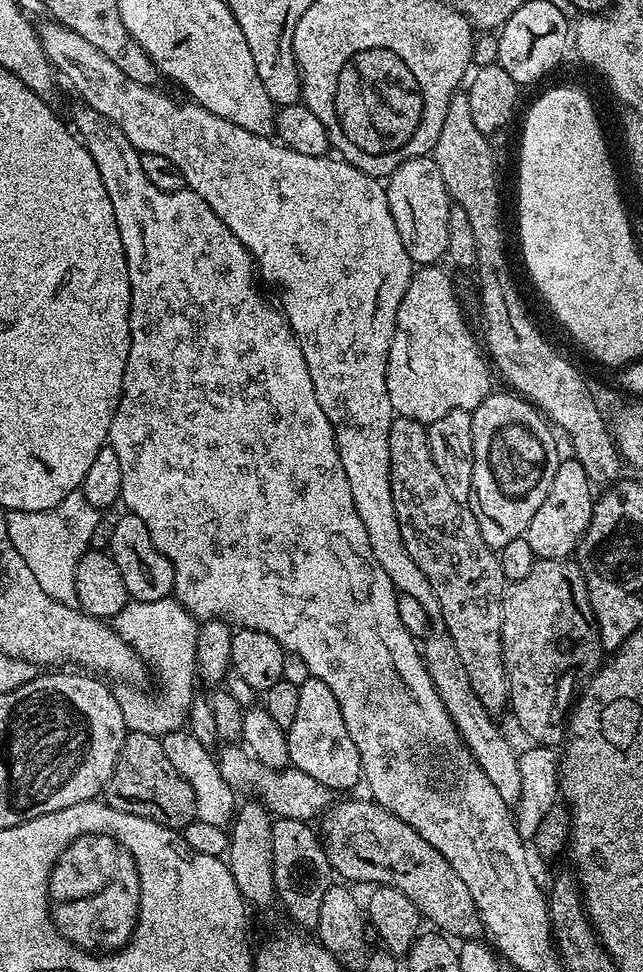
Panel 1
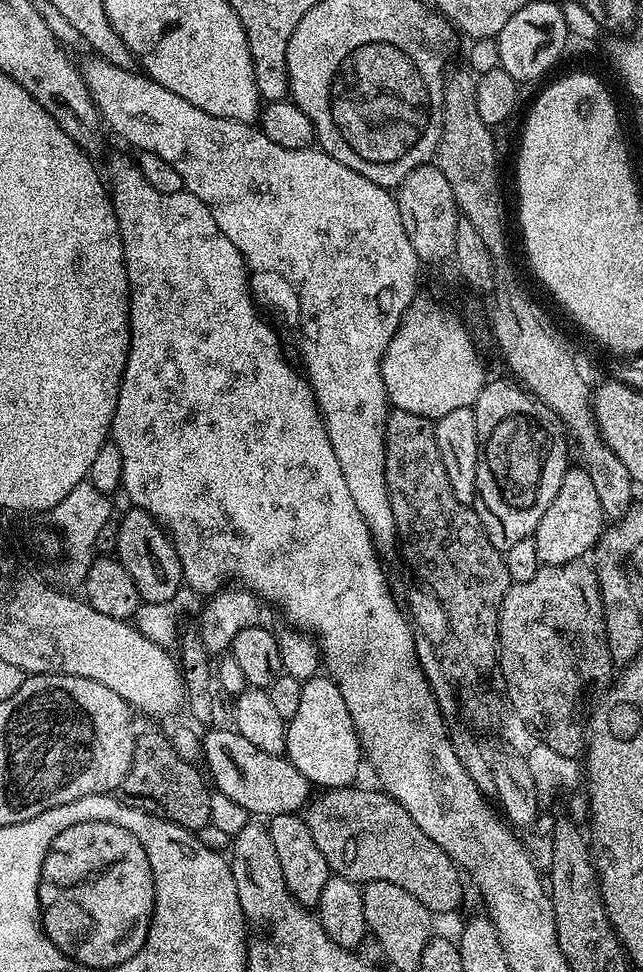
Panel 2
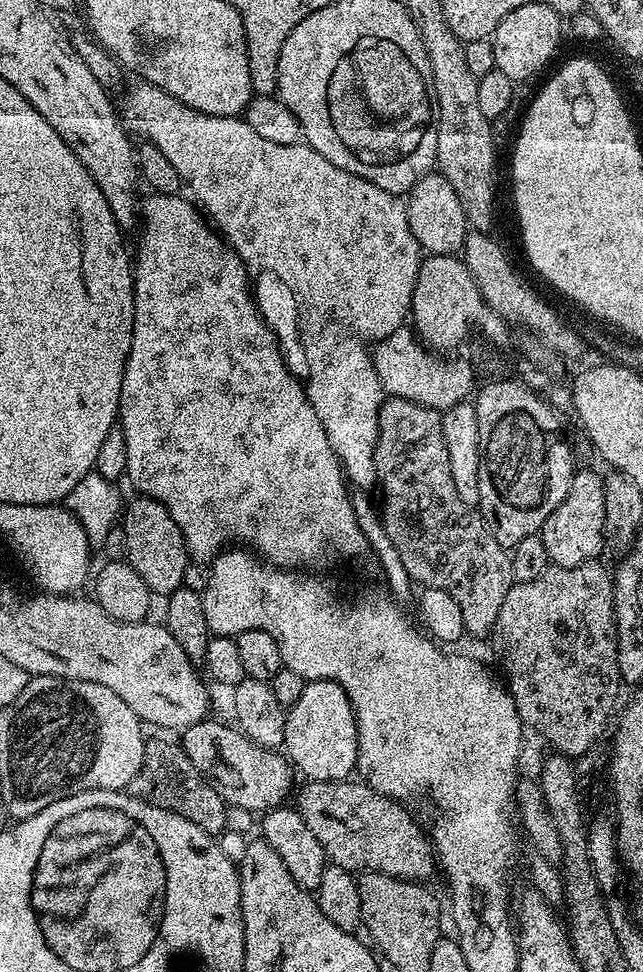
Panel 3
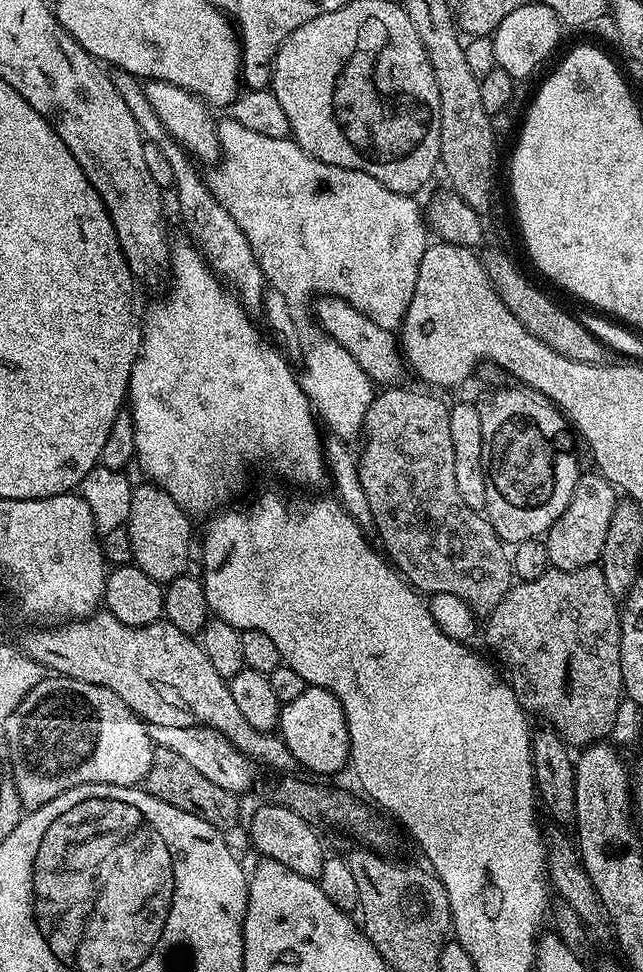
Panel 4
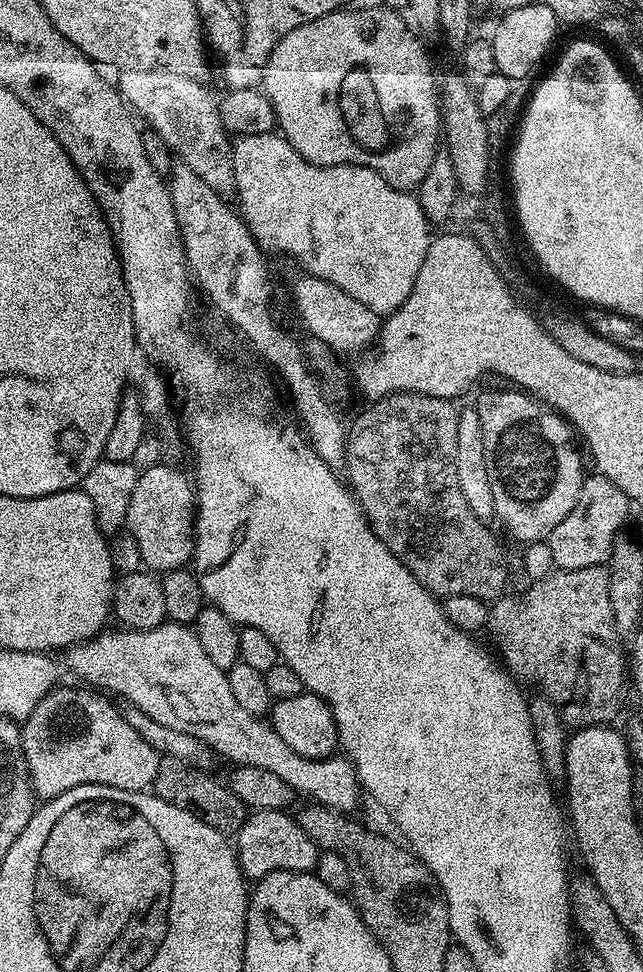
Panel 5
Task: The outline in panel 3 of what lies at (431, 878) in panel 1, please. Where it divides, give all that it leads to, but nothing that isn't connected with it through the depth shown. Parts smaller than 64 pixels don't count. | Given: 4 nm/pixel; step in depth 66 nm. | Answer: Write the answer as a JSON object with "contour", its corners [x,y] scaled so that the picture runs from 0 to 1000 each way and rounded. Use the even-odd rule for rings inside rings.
{"contour":[[[552,801],[540,802],[479,802],[459,816],[457,830],[467,836],[470,846],[495,866],[501,866],[505,882],[515,888],[524,889],[532,895],[549,899],[586,897],[607,899],[613,903],[666,907],[681,893],[681,886],[675,880],[672,866],[664,855],[653,853],[653,848],[633,835],[624,824],[610,822],[608,819],[582,813],[569,805],[552,807]]]}

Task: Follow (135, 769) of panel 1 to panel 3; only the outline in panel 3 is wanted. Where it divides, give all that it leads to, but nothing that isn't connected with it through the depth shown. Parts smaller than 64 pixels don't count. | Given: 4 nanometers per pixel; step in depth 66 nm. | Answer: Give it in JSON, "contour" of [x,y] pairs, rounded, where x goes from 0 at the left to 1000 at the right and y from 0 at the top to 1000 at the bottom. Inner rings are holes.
{"contour":[[[226,760],[221,788],[215,796],[199,806],[198,814],[215,822],[226,823],[233,829],[264,833],[289,842],[289,846],[302,846],[302,850],[320,854],[331,862],[341,861],[341,856],[350,855],[348,847],[356,828],[348,826],[339,813],[333,813],[330,806],[311,795],[308,788],[295,784],[295,780],[278,764]]]}

